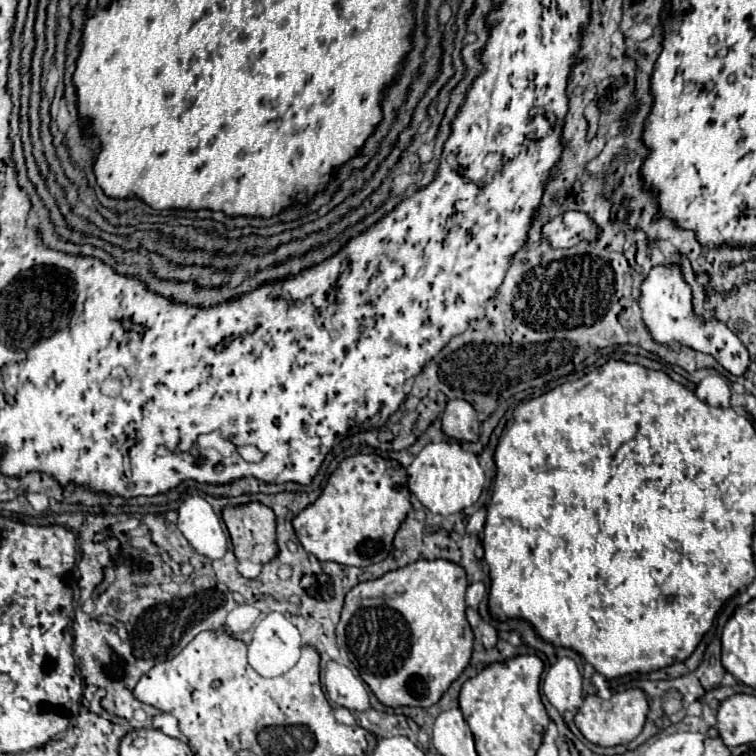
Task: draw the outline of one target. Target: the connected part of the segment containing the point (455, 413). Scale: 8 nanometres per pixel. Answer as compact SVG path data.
M451 400L441 418L441 430L447 438L455 438L457 442L477 442L479 440L479 420L475 408L465 400Z

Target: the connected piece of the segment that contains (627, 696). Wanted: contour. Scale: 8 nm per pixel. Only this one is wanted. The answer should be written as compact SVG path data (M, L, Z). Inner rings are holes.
M639 688L617 692L611 696L611 700L601 700L599 696L585 696L585 702L575 716L575 726L591 744L611 748L619 744L629 744L633 738L641 734L647 710L649 710L649 702L643 690Z

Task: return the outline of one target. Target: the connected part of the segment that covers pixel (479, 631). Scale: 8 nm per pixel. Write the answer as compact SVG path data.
M467 608L467 620L469 620L469 624L471 624L473 632L475 632L475 640L477 640L479 644L483 644L487 650L497 644L497 632L495 632L495 628L493 628L491 624L487 624L487 622L479 616L477 610Z

